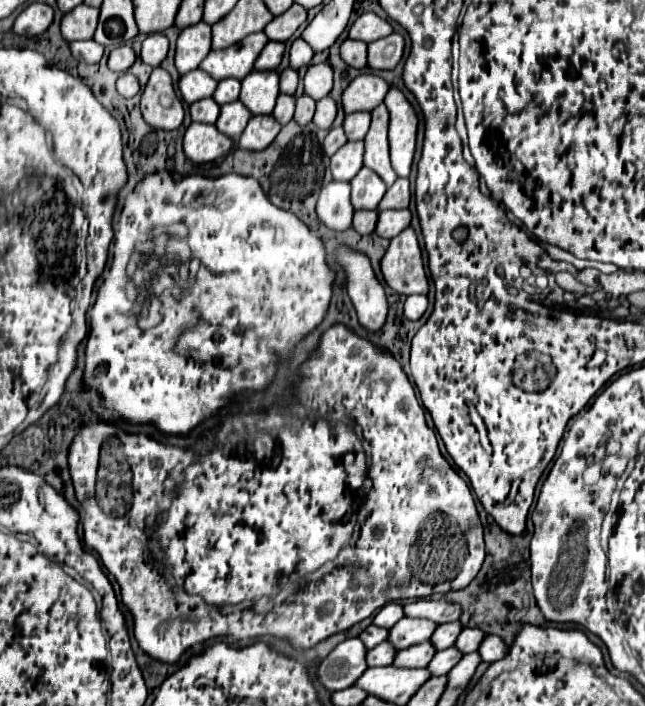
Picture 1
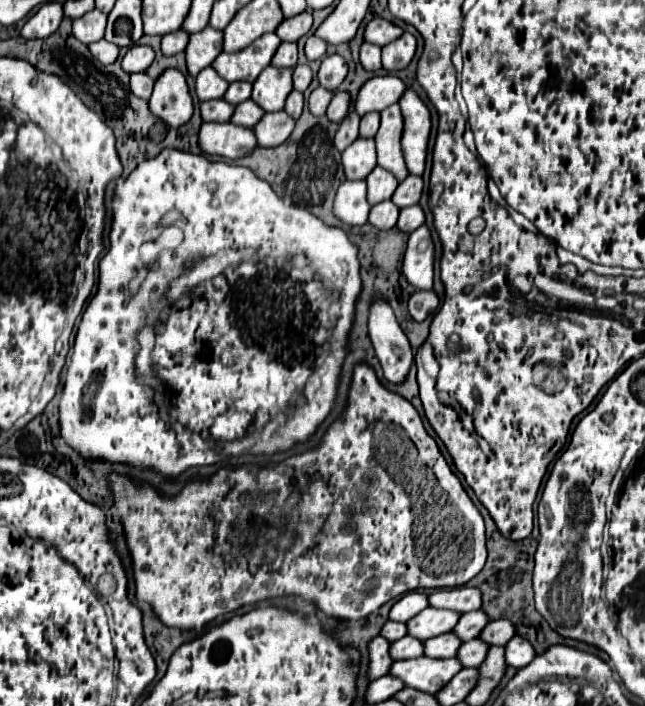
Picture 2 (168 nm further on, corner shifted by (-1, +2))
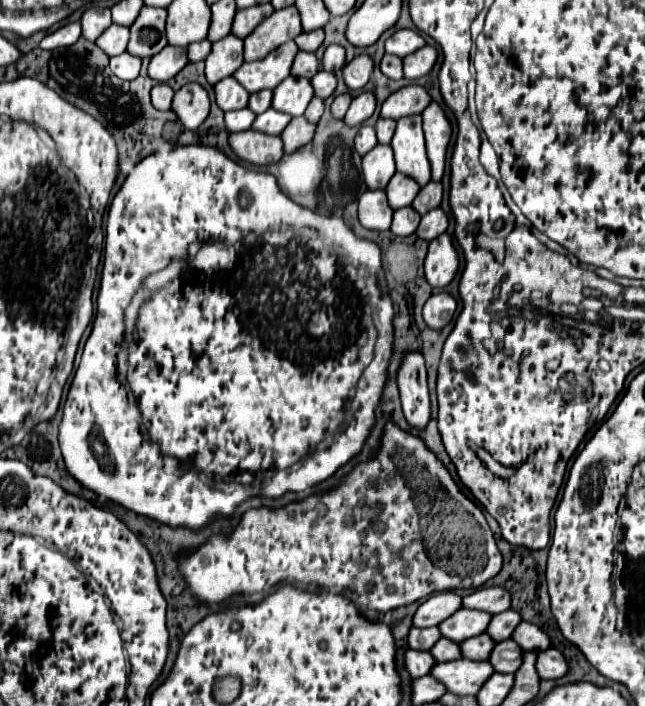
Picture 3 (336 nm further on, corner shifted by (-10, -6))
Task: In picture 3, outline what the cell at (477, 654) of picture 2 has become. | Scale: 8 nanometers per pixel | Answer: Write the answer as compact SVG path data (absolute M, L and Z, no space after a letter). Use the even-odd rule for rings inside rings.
M506 639L494 645L488 661L498 673L514 673L520 667L520 655L522 649L512 639Z

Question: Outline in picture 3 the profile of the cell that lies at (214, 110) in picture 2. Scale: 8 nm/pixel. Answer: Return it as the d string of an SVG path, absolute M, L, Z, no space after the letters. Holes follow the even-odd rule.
M238 109L238 111L224 113L224 123L226 123L226 129L230 133L250 129L250 125L252 125L254 119L256 119L256 115L250 109Z

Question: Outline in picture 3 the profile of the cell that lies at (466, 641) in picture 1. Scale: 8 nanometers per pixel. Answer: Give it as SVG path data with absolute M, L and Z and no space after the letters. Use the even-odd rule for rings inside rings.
M520 621L518 627L512 633L512 639L524 649L524 651L540 651L550 647L548 635L538 627L528 621Z

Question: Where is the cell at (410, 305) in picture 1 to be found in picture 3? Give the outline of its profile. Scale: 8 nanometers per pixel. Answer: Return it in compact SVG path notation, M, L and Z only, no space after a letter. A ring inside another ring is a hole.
M436 293L426 301L422 317L430 329L440 331L444 325L452 321L454 313L456 313L456 299L448 293Z

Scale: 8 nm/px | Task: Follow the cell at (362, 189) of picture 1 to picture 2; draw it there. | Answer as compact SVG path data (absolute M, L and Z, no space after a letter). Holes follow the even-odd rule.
M375 167L367 177L367 187L369 187L367 199L369 199L369 203L377 205L381 201L387 201L395 193L397 185L399 185L399 181L395 179L393 173L389 173L383 167Z

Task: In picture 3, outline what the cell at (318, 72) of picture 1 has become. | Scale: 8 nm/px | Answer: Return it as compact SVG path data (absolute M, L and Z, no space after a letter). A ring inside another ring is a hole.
M358 55L350 63L346 63L342 69L342 77L344 77L346 87L352 91L362 89L372 75L372 67L374 67L374 61L368 55Z

